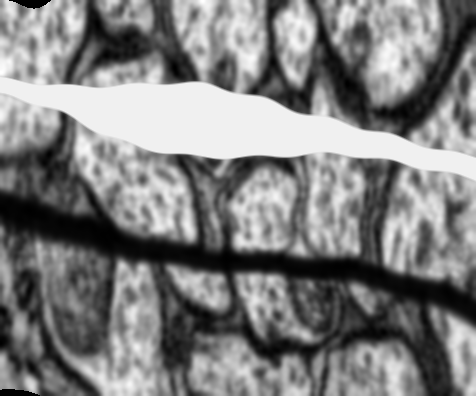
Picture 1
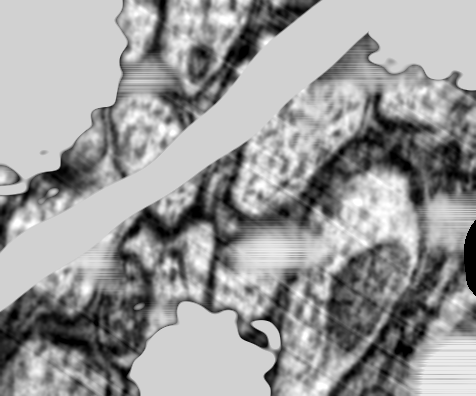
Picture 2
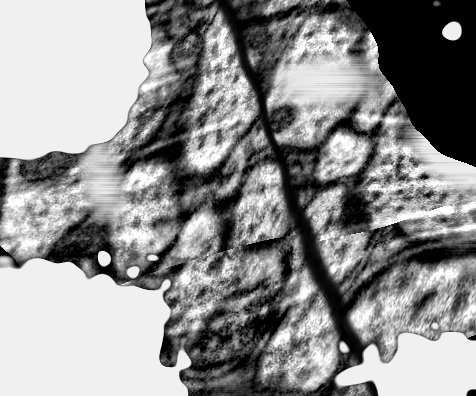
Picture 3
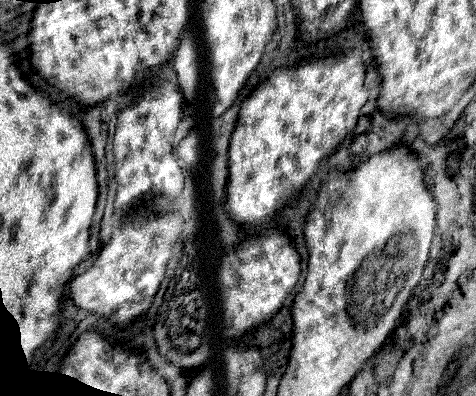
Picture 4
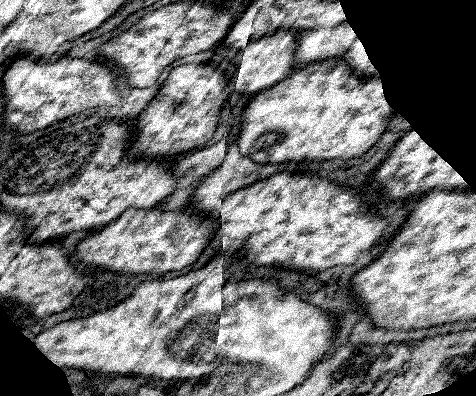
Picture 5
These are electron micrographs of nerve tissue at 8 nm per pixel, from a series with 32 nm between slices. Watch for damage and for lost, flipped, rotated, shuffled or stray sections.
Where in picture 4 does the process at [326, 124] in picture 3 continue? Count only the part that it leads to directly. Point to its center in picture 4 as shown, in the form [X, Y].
[217, 41]

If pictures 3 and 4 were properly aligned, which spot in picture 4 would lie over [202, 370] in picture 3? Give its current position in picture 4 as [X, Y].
[173, 350]

